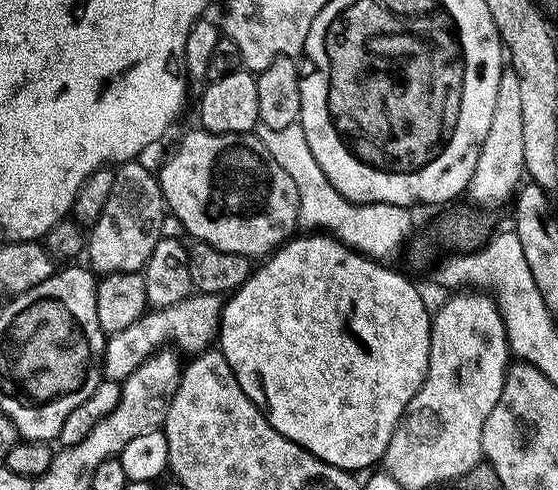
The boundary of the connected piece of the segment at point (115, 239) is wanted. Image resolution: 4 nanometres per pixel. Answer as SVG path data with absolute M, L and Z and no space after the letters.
M141 161L123 162L114 170L112 192L104 212L88 230L85 257L99 275L112 272L141 272L152 256L152 248L164 236L162 217L167 217L168 207L155 171L141 166Z

